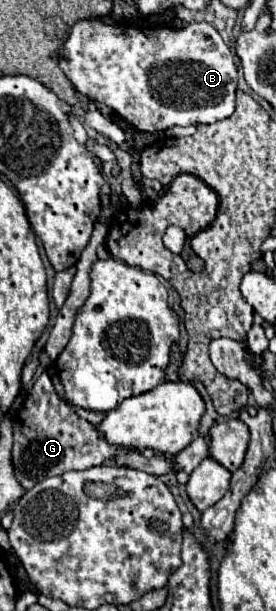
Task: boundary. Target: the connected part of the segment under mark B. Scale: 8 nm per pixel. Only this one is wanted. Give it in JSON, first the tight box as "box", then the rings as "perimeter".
{"box":[60,20,238,132],"perimeter":[[[80,20],[72,26],[72,34],[60,50],[60,68],[80,94],[116,110],[142,132],[160,132],[172,126],[212,124],[234,112],[234,98],[238,90],[234,54],[208,22],[192,22],[180,30],[138,30],[110,26],[102,20]]]}

